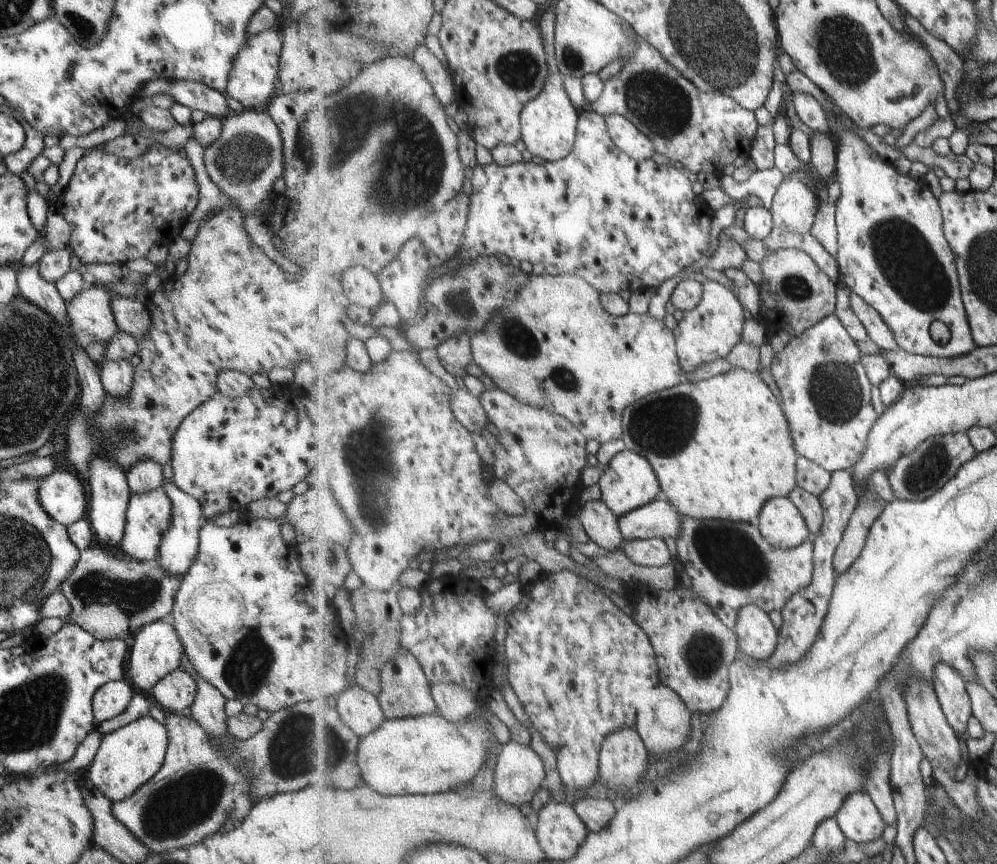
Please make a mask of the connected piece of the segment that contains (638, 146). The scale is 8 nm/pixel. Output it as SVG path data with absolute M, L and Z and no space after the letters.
M618 113L607 114L605 122L611 139L623 153L637 161L653 158L653 142L630 119Z

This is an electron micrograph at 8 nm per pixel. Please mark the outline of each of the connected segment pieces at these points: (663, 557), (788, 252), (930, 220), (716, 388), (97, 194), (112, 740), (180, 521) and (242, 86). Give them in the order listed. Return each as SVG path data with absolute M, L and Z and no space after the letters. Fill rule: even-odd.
M663 538L629 540L623 544L623 551L635 565L666 566L675 557Z
M799 248L777 250L777 252L771 252L760 264L763 266L763 272L765 272L763 274L765 284L759 284L757 288L759 288L759 294L761 294L762 304L765 302L763 304L765 315L767 318L774 320L779 314L779 322L783 320L786 324L781 324L781 326L795 337L804 334L805 331L822 322L829 314L836 313L840 286L827 276L822 267L805 250Z
M835 104L835 114L831 118L830 130L835 130L837 137L833 137L837 143L836 158L837 170L836 176L841 184L841 199L838 201L838 210L836 213L836 222L838 225L839 246L840 250L837 256L838 266L840 267L840 276L843 285L852 291L852 293L861 296L870 306L873 306L883 318L885 322L891 326L895 338L901 349L913 355L923 357L936 357L945 359L955 359L959 356L967 356L977 348L975 336L971 332L969 325L969 316L963 301L963 292L960 282L957 258L955 252L951 248L949 240L943 229L943 212L939 199L933 196L931 188L925 184L923 179L911 178L909 174L899 172L897 167L881 158L878 152L875 152L861 136L859 136L859 127Z
M729 368L724 373L716 373L712 370L706 372L700 381L689 382L685 380L683 383L663 391L649 394L647 397L641 398L633 402L624 413L624 436L622 439L627 449L647 458L659 478L662 486L662 496L669 501L681 515L689 516L689 518L699 518L701 520L730 521L730 522L747 522L759 526L759 514L761 508L765 506L767 500L776 497L789 497L791 492L798 488L798 454L795 448L795 442L791 438L791 430L789 430L789 422L787 422L785 411L782 404L779 404L777 396L773 394L773 390L767 386L767 382L759 376L759 373L741 368Z
M155 141L139 158L115 157L99 148L87 149L75 164L69 184L53 208L67 222L70 232L68 249L83 266L99 263L103 263L103 266L119 266L145 257L155 245L167 246L180 234L189 214L195 210L195 204L197 182L187 157L183 154L183 148L170 150Z
M151 716L137 718L115 731L103 735L95 757L87 768L87 783L112 804L125 800L152 778L164 760L167 750L166 729Z
M162 480L160 488L165 492L165 496L169 498L172 508L169 526L161 536L155 560L159 562L159 566L163 568L165 574L183 577L187 572L187 568L191 566L195 559L198 548L198 531L203 525L203 519L199 514L199 504L195 501L195 498L191 498L191 496L177 489L172 480Z
M273 28L258 34L247 34L245 42L239 46L237 54L231 60L231 68L226 82L225 92L244 108L261 110L273 94L277 94L278 57L281 51L281 36Z

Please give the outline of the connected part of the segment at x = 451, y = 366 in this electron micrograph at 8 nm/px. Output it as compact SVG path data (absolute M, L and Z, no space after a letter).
M467 332L451 336L447 342L437 346L435 350L445 371L453 376L464 376L467 366L473 363L470 336Z

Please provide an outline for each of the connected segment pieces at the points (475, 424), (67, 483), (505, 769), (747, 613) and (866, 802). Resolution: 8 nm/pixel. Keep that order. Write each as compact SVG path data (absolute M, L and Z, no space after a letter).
M456 388L451 394L451 410L454 416L470 432L479 433L486 429L489 418L478 396L473 396L468 390Z
M51 472L39 479L37 500L43 512L63 527L84 519L87 489L80 477L71 472Z
M511 740L501 746L499 754L495 794L519 808L530 804L539 788L545 786L543 760L531 746Z
M749 604L739 612L733 629L738 636L740 654L765 660L771 658L779 646L779 629L770 614L755 604Z
M866 791L851 794L835 818L845 837L861 844L881 838L887 828L879 808Z

